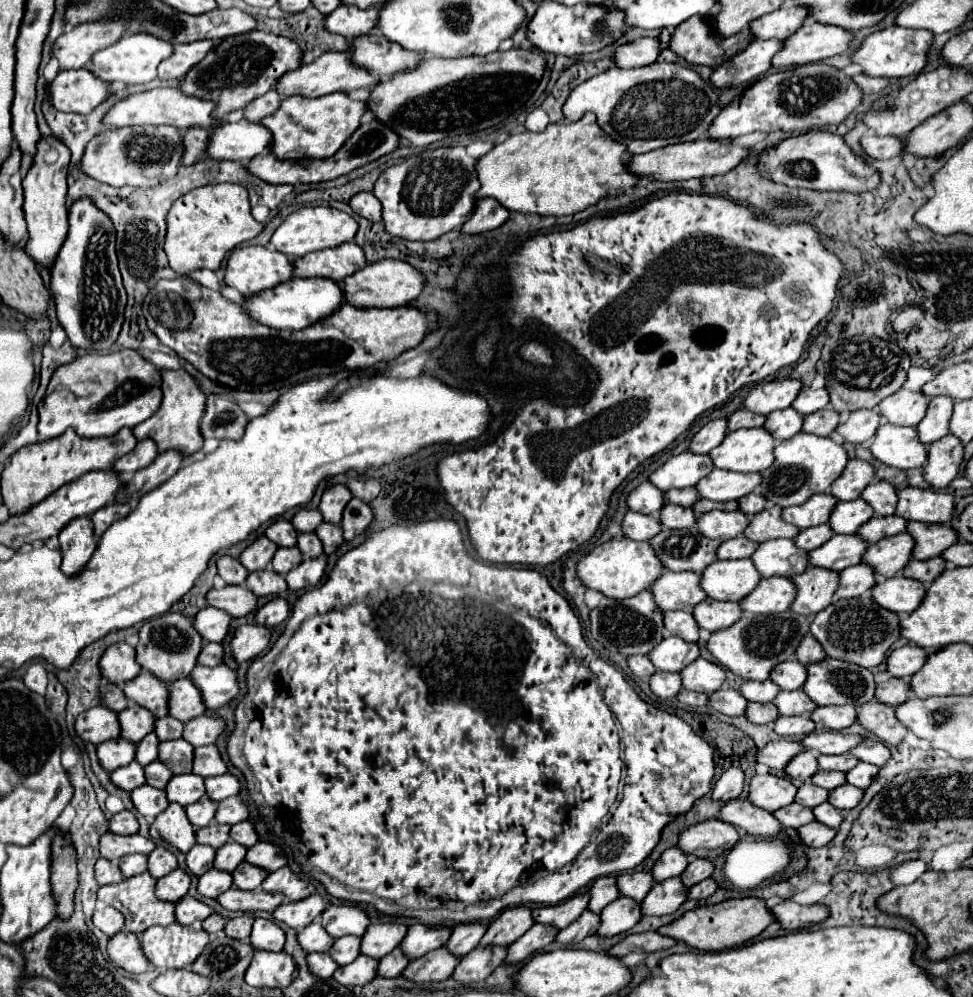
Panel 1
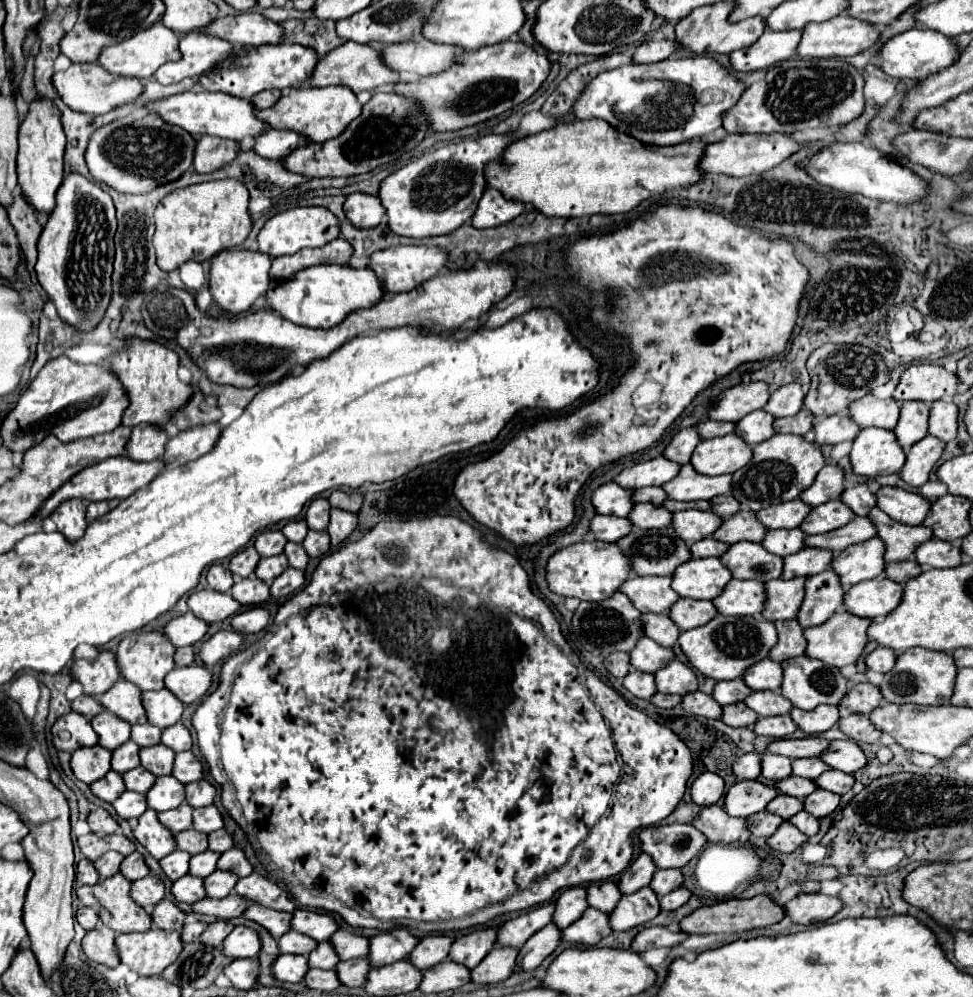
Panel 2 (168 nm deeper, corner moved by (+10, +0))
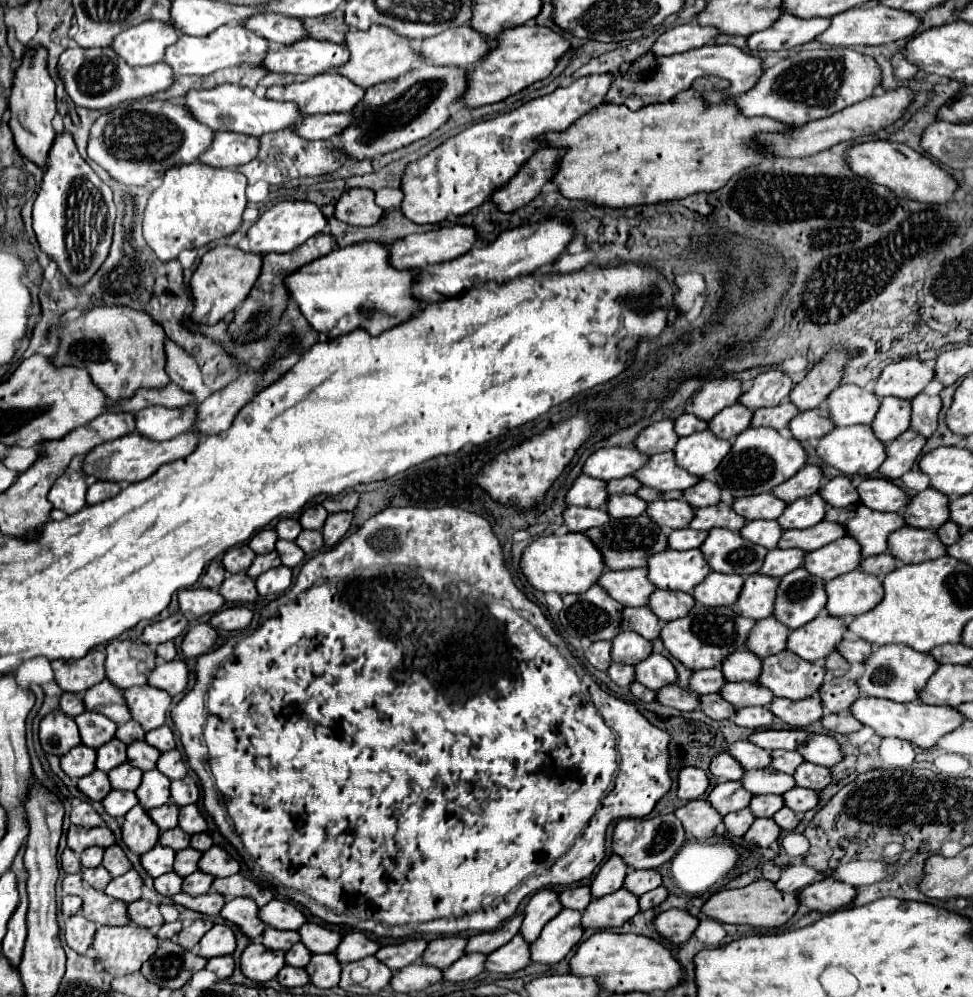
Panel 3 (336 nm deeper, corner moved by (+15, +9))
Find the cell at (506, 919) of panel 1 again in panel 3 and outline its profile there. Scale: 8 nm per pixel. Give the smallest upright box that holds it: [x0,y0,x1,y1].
[421,936,467,970]

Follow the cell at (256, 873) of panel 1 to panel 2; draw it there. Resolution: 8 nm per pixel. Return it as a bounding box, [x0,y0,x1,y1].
[204,869,238,897]

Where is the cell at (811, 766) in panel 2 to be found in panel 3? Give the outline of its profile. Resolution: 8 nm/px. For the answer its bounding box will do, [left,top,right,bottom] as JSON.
[771,750,801,774]

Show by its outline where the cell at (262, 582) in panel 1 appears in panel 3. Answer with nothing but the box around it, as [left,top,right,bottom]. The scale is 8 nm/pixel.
[219,572,257,602]

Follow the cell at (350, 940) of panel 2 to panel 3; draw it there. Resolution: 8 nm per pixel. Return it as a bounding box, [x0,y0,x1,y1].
[301,922,341,954]

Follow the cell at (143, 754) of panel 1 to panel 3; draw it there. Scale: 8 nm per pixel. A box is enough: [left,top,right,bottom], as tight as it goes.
[95,738,127,772]

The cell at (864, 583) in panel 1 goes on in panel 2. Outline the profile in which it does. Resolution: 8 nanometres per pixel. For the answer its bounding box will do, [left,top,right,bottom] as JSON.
[798,569,846,627]

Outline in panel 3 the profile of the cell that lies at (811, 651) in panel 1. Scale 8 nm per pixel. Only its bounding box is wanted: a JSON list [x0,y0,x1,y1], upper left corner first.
[747,616,789,658]

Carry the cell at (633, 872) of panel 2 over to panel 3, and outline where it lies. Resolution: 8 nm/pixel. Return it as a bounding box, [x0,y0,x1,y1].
[591,856,627,898]

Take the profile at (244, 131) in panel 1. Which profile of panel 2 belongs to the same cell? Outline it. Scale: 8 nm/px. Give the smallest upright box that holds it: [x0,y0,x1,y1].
[252,129,306,159]

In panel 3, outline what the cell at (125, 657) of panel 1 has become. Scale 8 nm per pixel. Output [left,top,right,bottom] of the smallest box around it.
[51,650,105,692]

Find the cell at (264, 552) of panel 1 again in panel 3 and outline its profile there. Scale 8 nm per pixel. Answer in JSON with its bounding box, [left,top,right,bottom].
[221,544,255,574]

